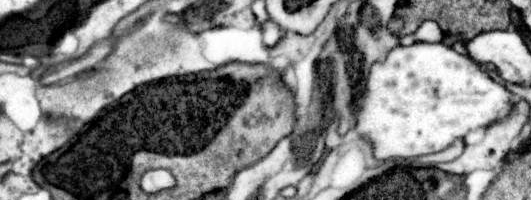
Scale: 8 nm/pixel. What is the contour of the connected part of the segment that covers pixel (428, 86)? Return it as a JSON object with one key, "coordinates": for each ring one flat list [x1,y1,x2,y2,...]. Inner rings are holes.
{"coordinates":[[414,43,410,47,398,45,388,53,384,63,376,63,370,69,366,91,360,99,360,109,356,115,356,131,372,141,376,159,408,159,442,151,456,139,464,139,466,133,488,127,498,119,508,117,512,111,514,101,506,85,494,81,470,57,456,53,444,43]]}

